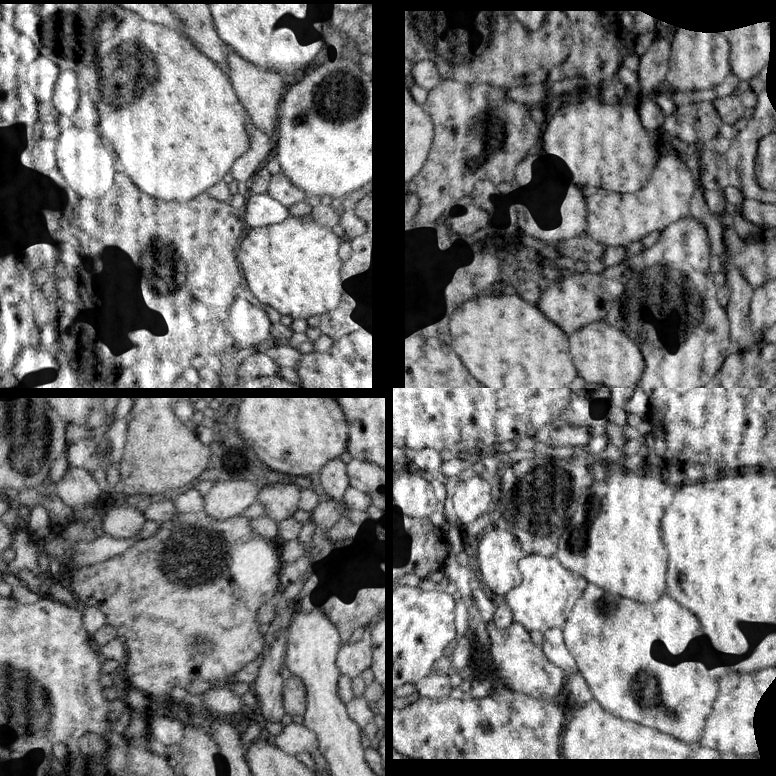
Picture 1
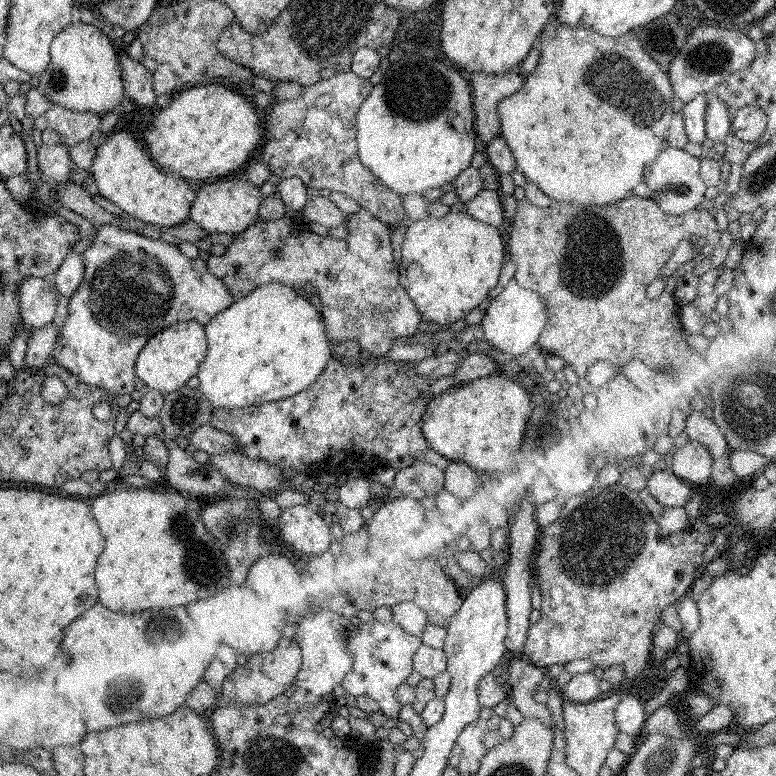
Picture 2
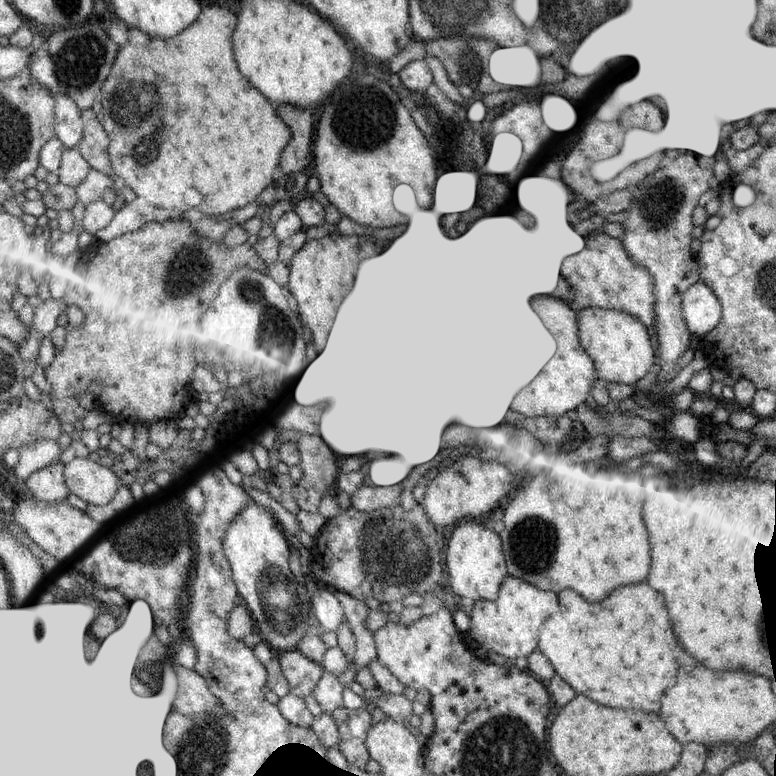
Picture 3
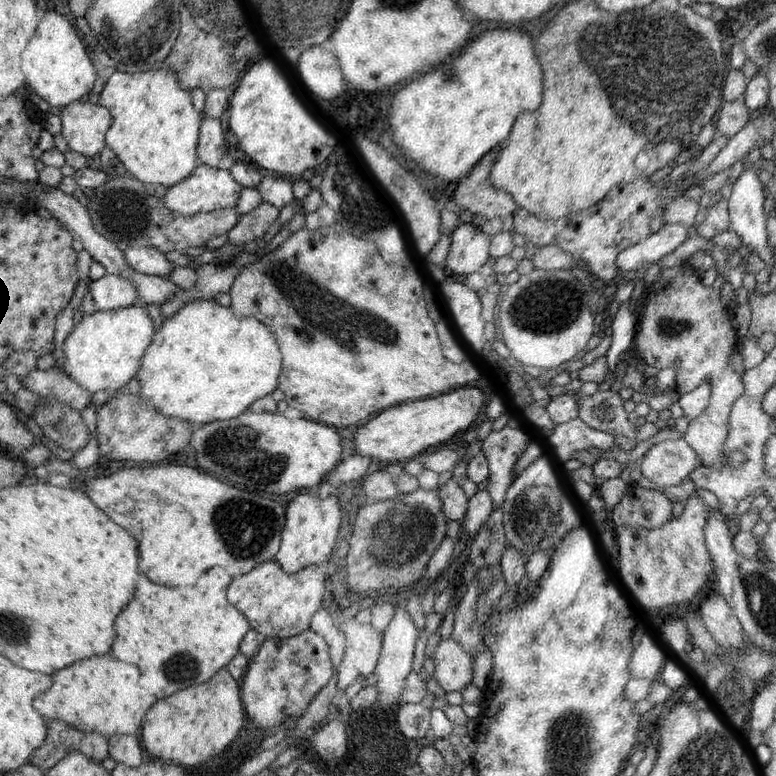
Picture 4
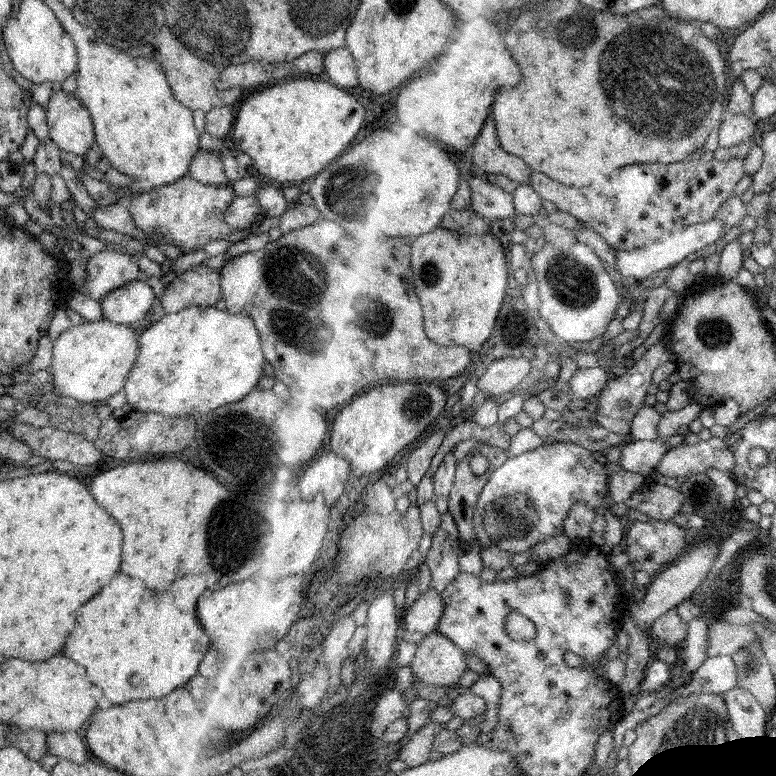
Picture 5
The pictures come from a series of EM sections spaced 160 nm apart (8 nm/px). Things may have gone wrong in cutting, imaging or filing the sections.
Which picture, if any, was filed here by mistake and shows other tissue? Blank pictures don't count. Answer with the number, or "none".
none

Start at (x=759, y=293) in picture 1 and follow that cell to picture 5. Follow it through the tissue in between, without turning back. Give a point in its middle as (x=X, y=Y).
(x=128, y=304)

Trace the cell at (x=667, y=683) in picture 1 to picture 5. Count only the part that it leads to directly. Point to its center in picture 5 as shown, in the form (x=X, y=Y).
(x=131, y=644)

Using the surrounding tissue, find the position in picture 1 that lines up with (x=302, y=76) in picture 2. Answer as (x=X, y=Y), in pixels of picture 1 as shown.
(x=485, y=83)

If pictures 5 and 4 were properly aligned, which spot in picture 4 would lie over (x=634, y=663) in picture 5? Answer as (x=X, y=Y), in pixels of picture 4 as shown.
(x=651, y=673)

